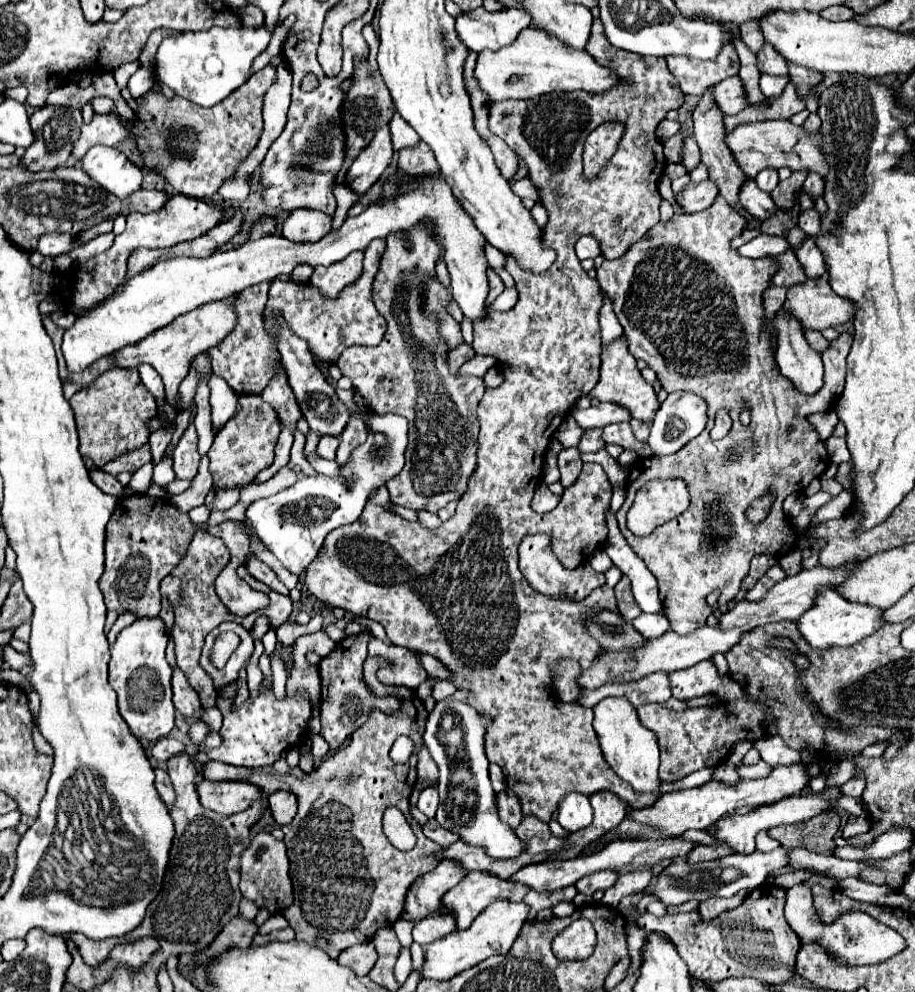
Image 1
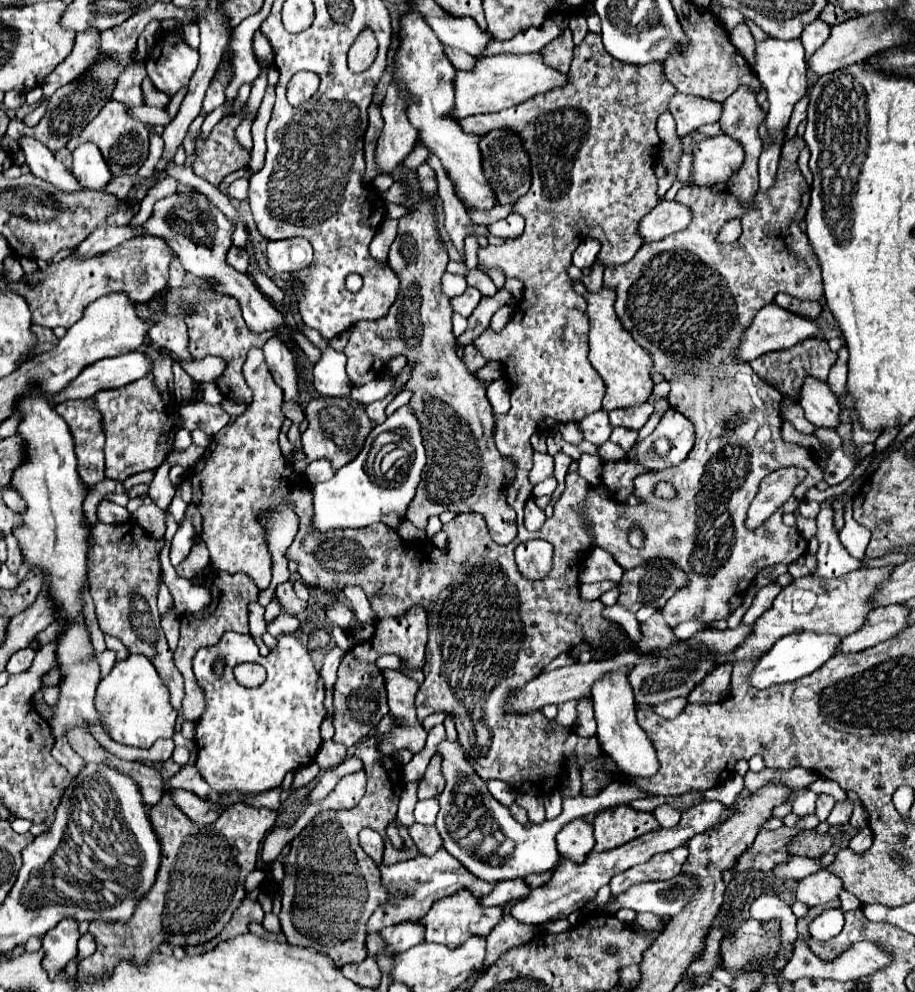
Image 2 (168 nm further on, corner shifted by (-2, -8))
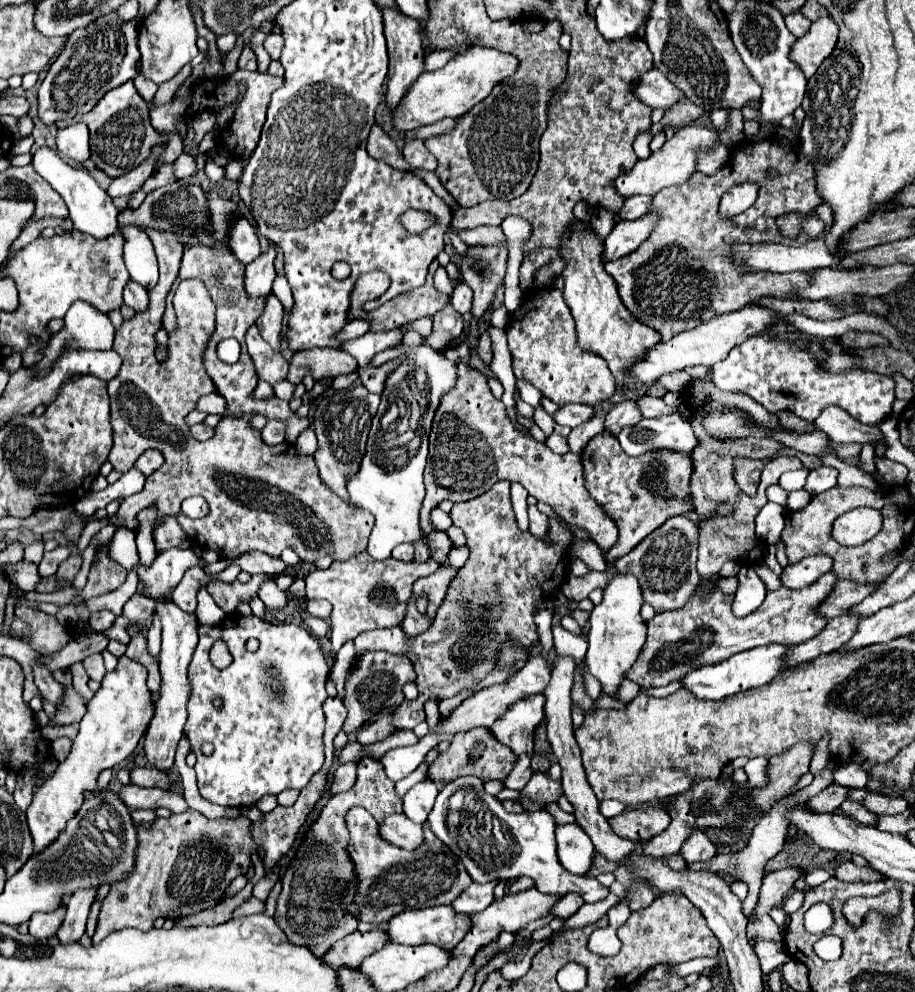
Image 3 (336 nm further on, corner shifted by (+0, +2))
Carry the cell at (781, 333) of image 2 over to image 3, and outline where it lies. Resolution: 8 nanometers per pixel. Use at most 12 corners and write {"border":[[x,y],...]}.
{"border":[[745,306],[669,342],[627,368],[653,384],[687,366],[713,366],[735,344],[777,322],[775,312]]}

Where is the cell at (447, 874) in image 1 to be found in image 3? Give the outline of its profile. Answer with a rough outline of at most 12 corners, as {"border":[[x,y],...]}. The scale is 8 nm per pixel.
{"border":[[381,928],[355,930],[335,942],[321,960],[335,972],[357,968],[369,952],[383,948]]}

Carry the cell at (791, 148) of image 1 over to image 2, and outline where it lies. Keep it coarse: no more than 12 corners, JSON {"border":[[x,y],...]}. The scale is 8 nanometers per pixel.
{"border":[[727,134],[693,150],[697,186],[727,182],[745,162]]}

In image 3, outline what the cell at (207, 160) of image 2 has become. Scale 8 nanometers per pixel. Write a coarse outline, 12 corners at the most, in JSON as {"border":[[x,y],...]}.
{"border":[[185,152],[175,160],[173,174],[177,180],[189,178],[195,160]]}

